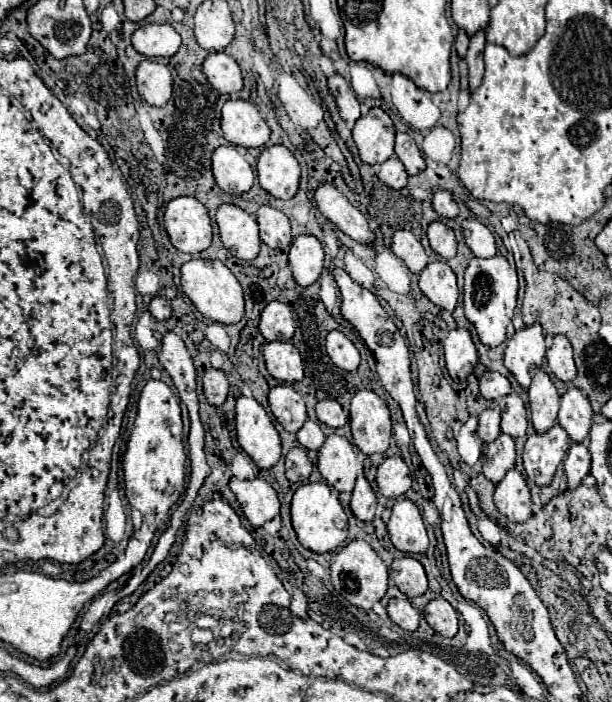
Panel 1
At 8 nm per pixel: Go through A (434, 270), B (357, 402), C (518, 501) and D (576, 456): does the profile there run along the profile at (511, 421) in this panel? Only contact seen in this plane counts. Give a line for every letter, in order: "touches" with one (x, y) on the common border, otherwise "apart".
A: apart
B: apart
C: apart
D: apart

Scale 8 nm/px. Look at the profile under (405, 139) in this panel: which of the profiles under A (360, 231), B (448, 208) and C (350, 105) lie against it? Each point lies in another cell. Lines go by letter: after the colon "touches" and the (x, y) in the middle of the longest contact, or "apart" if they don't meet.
A: apart
B: apart
C: apart

